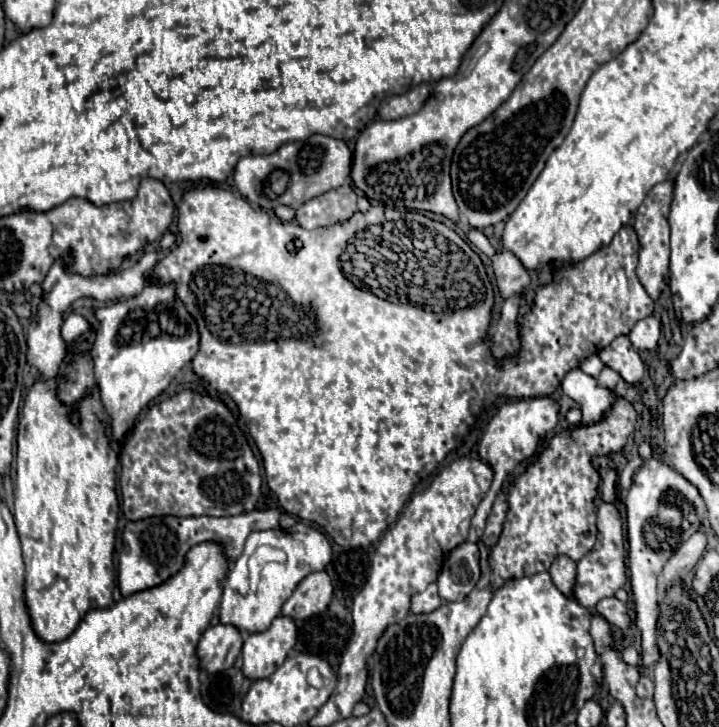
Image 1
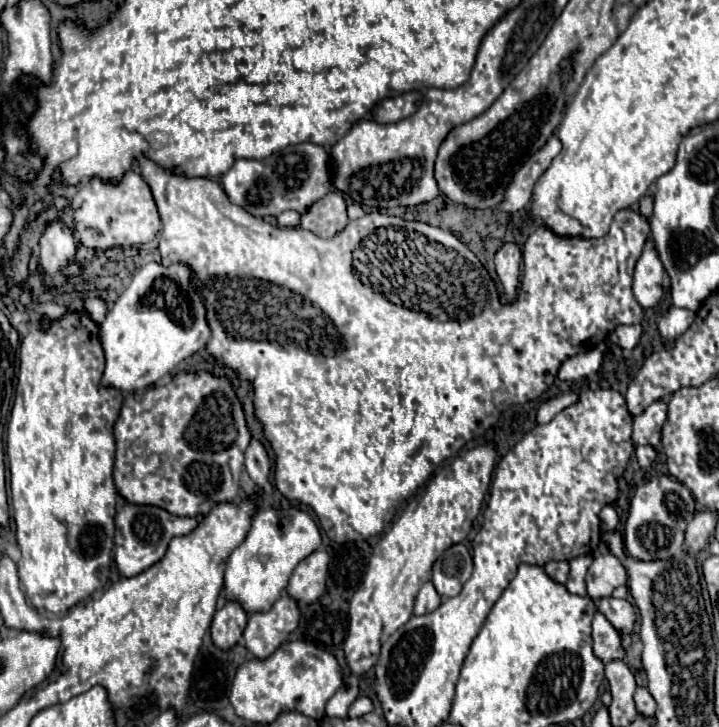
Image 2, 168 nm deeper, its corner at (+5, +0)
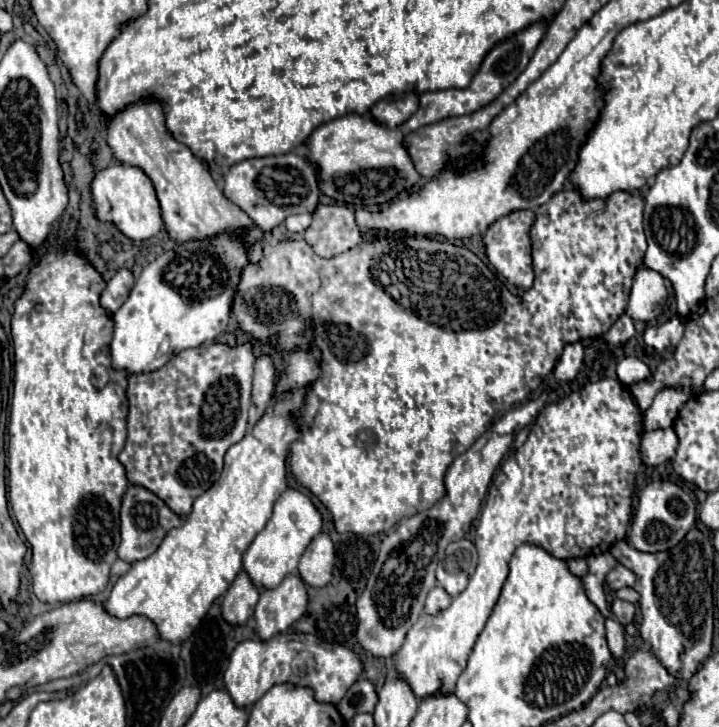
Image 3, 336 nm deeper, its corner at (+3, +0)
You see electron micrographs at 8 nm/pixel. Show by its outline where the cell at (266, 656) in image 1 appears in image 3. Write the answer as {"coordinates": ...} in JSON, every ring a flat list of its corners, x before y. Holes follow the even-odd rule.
{"coordinates":[[288,574,280,586,276,586,274,590,262,590,260,592,260,600,256,604,256,632,260,634,262,640,272,638,276,632,286,632,306,610,308,604,308,594,306,594,306,584,302,582,302,578,298,574]]}

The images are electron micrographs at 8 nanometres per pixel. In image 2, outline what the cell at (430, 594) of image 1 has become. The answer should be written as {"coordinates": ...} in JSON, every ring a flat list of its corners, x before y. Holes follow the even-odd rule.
{"coordinates":[[426,582,426,584,420,588,418,596,416,596,416,602,414,602,414,614,426,614,426,612,432,612,432,610,436,610,438,606,440,606,440,596,438,596,434,584,432,584,432,582]]}

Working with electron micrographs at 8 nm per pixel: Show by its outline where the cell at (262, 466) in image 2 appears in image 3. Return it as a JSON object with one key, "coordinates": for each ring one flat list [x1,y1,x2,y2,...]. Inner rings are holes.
{"coordinates":[[260,356,256,358,256,366,254,366,254,386,252,386,252,404,250,404,250,420,248,426,252,428,258,418,264,414,268,400,272,396,272,388,274,388,274,358,272,356]]}

